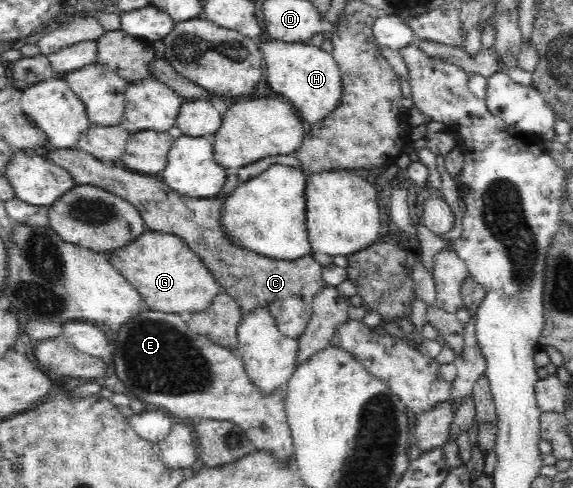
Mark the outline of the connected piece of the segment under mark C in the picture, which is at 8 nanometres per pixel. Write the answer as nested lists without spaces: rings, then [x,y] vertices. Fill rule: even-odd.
[[[77,147],[55,151],[40,148],[37,152],[66,170],[75,186],[98,186],[134,206],[140,212],[146,230],[172,234],[186,242],[212,272],[212,277],[216,277],[220,292],[228,293],[245,313],[252,314],[252,310],[264,306],[272,314],[280,332],[291,339],[297,340],[307,328],[313,314],[312,300],[327,286],[322,277],[322,265],[314,259],[312,252],[296,260],[278,261],[233,244],[222,227],[225,195],[214,198],[181,197],[160,178],[133,173],[118,166],[106,166]]]

